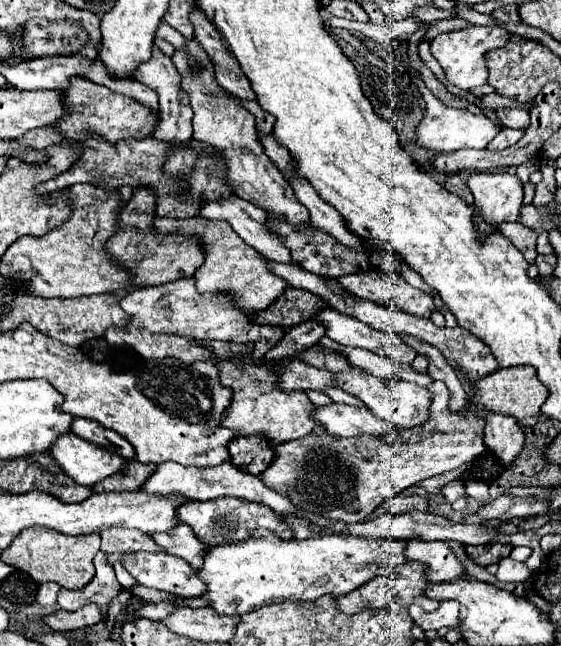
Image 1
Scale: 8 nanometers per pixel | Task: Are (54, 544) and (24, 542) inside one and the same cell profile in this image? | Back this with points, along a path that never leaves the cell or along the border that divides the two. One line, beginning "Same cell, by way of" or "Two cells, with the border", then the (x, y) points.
Same cell, by way of (38, 538)

